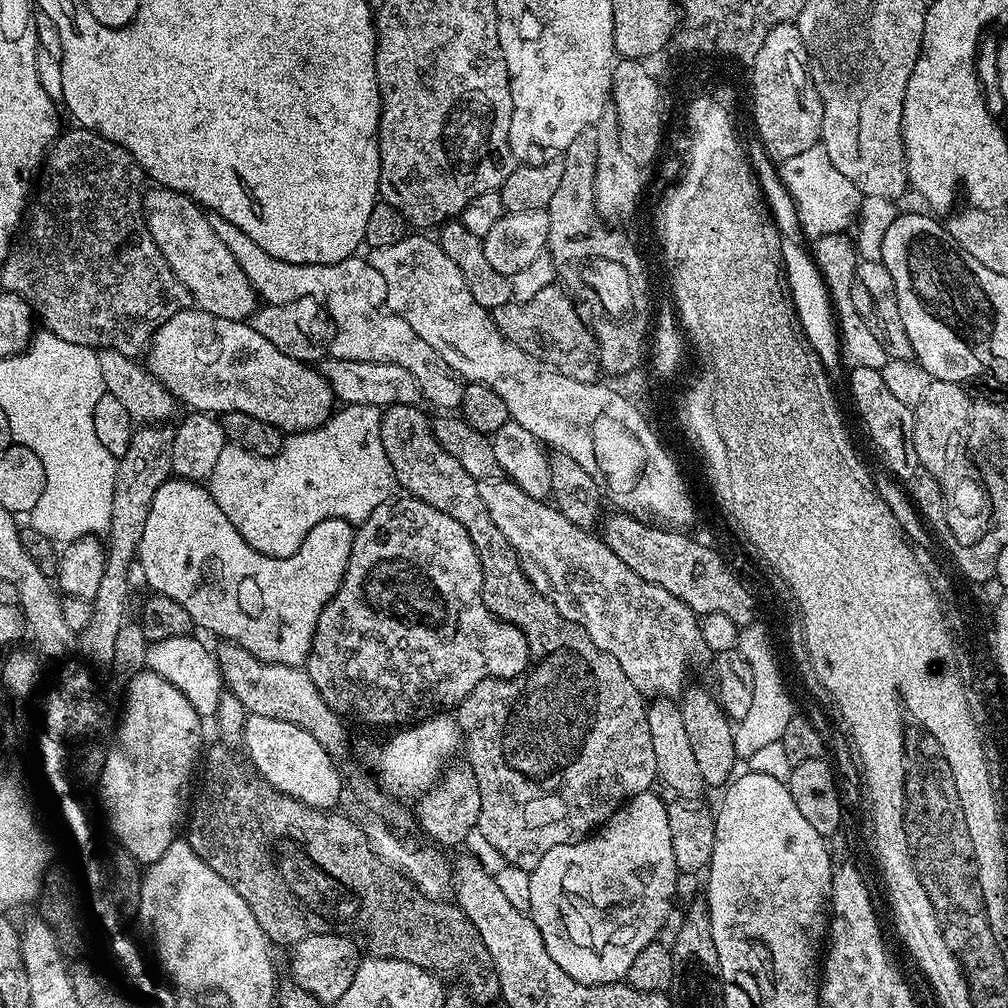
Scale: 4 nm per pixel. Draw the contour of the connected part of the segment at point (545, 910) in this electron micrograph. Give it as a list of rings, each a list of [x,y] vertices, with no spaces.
[[[649,790],[625,800],[620,805],[619,810],[605,824],[600,825],[591,834],[585,836],[583,840],[575,840],[572,844],[554,846],[554,850],[546,850],[546,854],[542,854],[542,862],[538,862],[538,866],[534,866],[531,870],[528,912],[534,926],[538,926],[538,930],[542,934],[546,954],[550,954],[550,958],[554,958],[554,962],[558,962],[558,966],[562,966],[562,970],[566,970],[566,974],[570,974],[570,978],[574,978],[577,984],[621,983],[627,977],[630,965],[634,963],[634,958],[638,958],[638,953],[659,937],[665,922],[673,915],[672,895],[676,892],[678,873],[674,862],[674,846],[670,842],[668,804],[666,800],[663,800],[660,796],[655,796],[654,793],[655,791]]]

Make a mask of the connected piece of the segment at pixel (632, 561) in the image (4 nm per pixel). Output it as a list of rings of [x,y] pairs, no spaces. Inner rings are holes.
[[[623,510],[613,513],[613,516],[603,517],[602,539],[614,554],[618,554],[618,558],[622,558],[622,562],[626,562],[626,566],[630,566],[630,570],[634,570],[634,574],[638,574],[638,578],[646,578],[646,582],[654,582],[654,586],[670,590],[674,598],[682,598],[682,602],[701,617],[726,614],[726,618],[734,618],[734,622],[741,626],[757,619],[756,600],[751,590],[736,577],[739,575],[730,567],[729,561],[708,542],[699,544],[694,537],[687,536],[687,531],[669,530]]]

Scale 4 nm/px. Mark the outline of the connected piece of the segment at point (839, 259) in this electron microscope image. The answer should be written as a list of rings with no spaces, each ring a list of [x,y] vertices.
[[[844,232],[830,233],[828,236],[820,236],[814,240],[810,248],[816,264],[820,268],[820,273],[824,276],[824,281],[828,287],[828,295],[834,301],[834,311],[838,317],[838,331],[842,341],[842,359],[845,365],[857,368],[858,366],[870,366],[871,368],[881,368],[889,360],[886,350],[882,350],[878,338],[866,326],[862,314],[852,301],[854,286],[854,274],[858,263],[856,245],[851,235]]]

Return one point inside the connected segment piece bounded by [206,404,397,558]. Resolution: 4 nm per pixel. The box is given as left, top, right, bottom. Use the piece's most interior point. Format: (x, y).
(338, 470)

